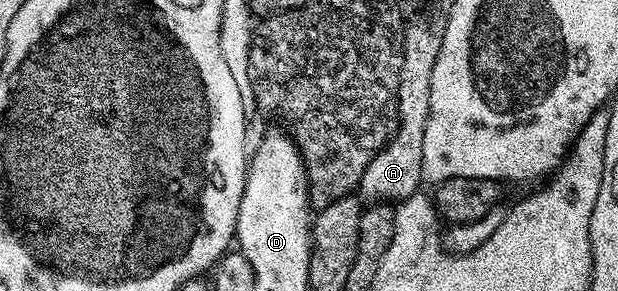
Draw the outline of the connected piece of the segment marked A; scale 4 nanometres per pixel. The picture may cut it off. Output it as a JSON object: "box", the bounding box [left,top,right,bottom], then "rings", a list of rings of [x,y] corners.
{"box":[357,18,441,204],"rings":[[[423,18],[417,19],[416,22],[409,23],[404,30],[402,27],[401,36],[402,32],[403,50],[401,46],[399,87],[395,89],[395,100],[397,103],[397,125],[395,127],[395,132],[392,134],[386,146],[382,146],[377,152],[377,156],[373,156],[373,160],[369,160],[365,172],[359,177],[357,187],[358,193],[371,204],[398,204],[415,191],[418,191],[421,186],[419,182],[422,183],[424,181],[423,169],[421,168],[421,140],[423,139],[423,132],[425,130],[425,124],[427,123],[427,101],[429,100],[429,88],[431,87],[431,69],[439,55],[441,38],[438,33],[434,34],[434,32],[431,31],[430,24]]]}

